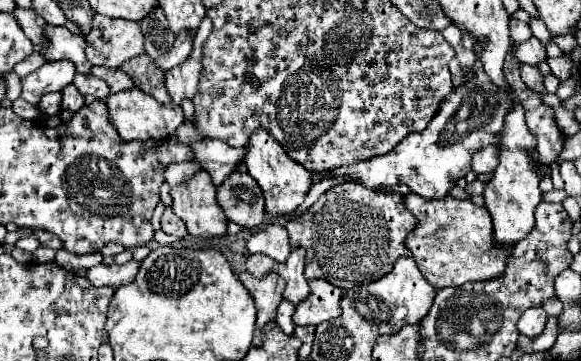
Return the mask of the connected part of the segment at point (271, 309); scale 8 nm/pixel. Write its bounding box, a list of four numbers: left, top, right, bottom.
[237,271,285,345]

